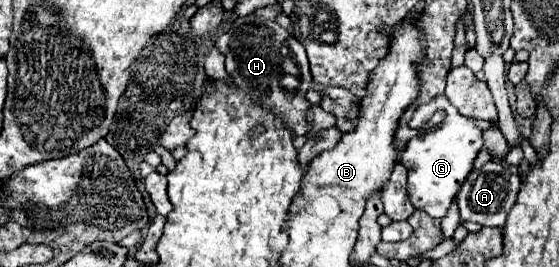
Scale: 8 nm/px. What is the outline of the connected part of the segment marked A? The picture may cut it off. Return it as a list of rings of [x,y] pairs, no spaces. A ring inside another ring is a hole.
[[[489,161],[481,167],[481,171],[473,171],[459,195],[457,195],[457,201],[459,201],[459,209],[461,209],[461,219],[463,221],[475,221],[475,223],[481,223],[481,225],[489,225],[489,227],[503,227],[505,221],[507,221],[507,215],[511,211],[511,207],[515,205],[515,199],[519,195],[519,187],[521,187],[521,177],[507,171],[501,163],[497,161]]]

